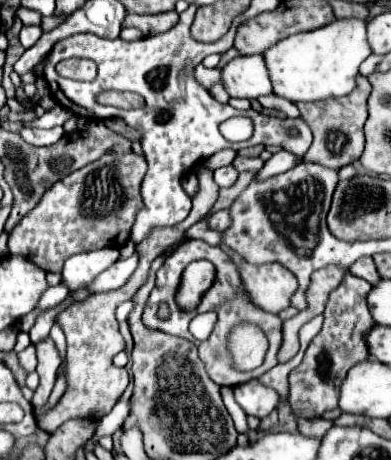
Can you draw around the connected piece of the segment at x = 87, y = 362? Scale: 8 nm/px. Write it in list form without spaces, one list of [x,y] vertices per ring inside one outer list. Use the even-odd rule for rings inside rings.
[[[202,166],[196,168],[198,170],[198,192],[192,198],[192,210],[188,214],[188,218],[172,228],[156,228],[144,242],[140,242],[136,246],[136,252],[140,256],[138,268],[132,274],[132,278],[118,290],[110,290],[110,292],[98,292],[92,294],[86,302],[82,304],[72,304],[66,310],[62,310],[54,322],[62,328],[62,332],[66,334],[66,342],[68,342],[68,350],[66,350],[66,378],[68,378],[68,386],[64,396],[60,398],[60,402],[48,410],[44,414],[44,418],[40,420],[40,428],[46,432],[56,432],[66,420],[72,418],[96,418],[96,416],[106,416],[114,404],[118,402],[120,394],[126,390],[128,386],[128,372],[122,368],[116,368],[112,358],[124,350],[124,338],[120,336],[118,330],[118,320],[116,320],[116,308],[130,300],[138,288],[146,282],[148,276],[148,268],[154,262],[156,256],[160,256],[162,252],[166,252],[166,248],[180,244],[182,240],[186,240],[186,230],[196,224],[200,218],[208,216],[212,204],[218,198],[218,184],[214,184],[212,172],[204,170]]]

